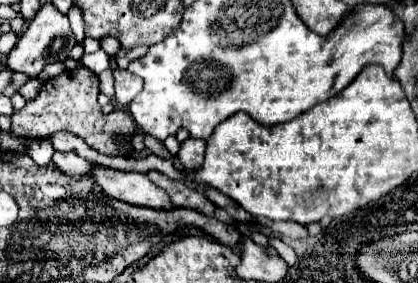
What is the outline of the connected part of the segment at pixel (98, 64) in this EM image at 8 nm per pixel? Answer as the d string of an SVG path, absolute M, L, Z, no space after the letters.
M102 49L91 54L84 54L81 58L81 62L97 75L111 65L110 56Z

